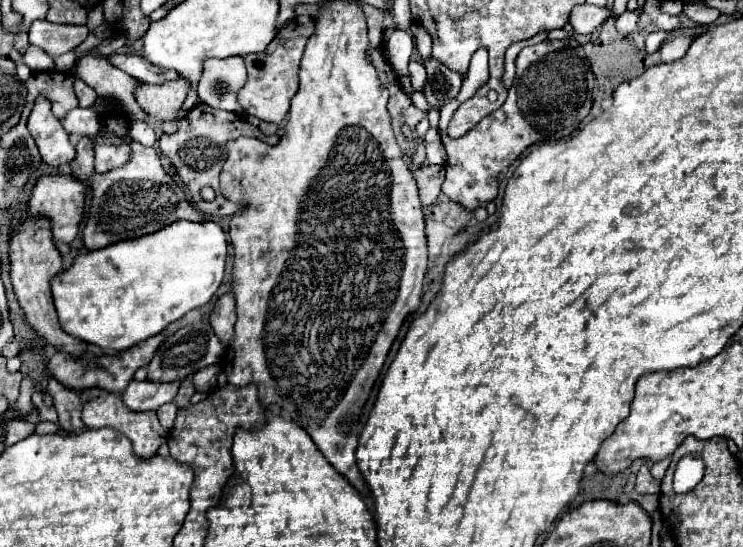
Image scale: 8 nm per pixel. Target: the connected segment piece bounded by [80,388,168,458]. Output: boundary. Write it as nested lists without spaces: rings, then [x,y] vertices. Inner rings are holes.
[[[86,388],[84,392],[80,392],[82,396],[82,422],[86,424],[86,428],[114,428],[118,432],[122,432],[124,436],[130,438],[132,446],[134,446],[134,454],[140,458],[148,458],[154,456],[158,452],[158,446],[166,442],[166,430],[160,426],[156,412],[134,412],[130,408],[126,408],[126,404],[122,402],[122,394],[112,394],[100,388]]]

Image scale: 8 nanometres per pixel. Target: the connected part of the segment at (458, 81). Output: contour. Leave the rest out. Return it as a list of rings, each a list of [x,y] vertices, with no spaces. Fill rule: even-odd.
[[[424,60],[426,72],[428,72],[428,88],[424,88],[424,96],[430,106],[442,108],[452,98],[458,96],[462,86],[462,76],[458,72],[450,72],[444,64],[438,60]]]

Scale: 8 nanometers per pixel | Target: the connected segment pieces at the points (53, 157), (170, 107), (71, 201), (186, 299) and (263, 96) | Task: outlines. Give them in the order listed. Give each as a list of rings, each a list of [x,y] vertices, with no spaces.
[[[38,96],[28,118],[28,130],[36,140],[40,156],[50,166],[68,164],[74,160],[74,146],[68,140],[68,132],[62,128],[60,120],[52,114],[50,100]]]
[[[186,78],[170,80],[158,86],[138,84],[136,102],[148,112],[148,116],[160,118],[162,122],[166,122],[178,114],[178,110],[186,100],[188,90],[190,90],[190,82]]]
[[[48,174],[42,176],[30,196],[30,214],[44,214],[52,222],[52,234],[54,242],[66,242],[70,244],[78,236],[78,226],[82,222],[84,212],[84,200],[86,200],[86,184],[80,182],[72,174]]]
[[[176,222],[156,234],[122,240],[108,248],[78,254],[70,268],[52,278],[52,294],[64,332],[100,348],[126,350],[150,336],[160,334],[168,324],[180,320],[188,310],[204,306],[222,282],[227,258],[227,234],[216,222]]]
[[[294,16],[264,52],[244,56],[248,68],[248,84],[240,90],[240,104],[246,114],[274,124],[280,124],[284,120],[290,110],[290,100],[298,90],[298,66],[312,32],[314,20],[310,16]]]

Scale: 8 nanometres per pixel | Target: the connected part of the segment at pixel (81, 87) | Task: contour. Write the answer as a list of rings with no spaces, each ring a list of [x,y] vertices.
[[[74,78],[74,92],[76,92],[82,108],[90,108],[90,106],[94,104],[94,100],[98,98],[98,94],[96,94],[88,84],[84,84],[84,82],[78,80],[78,78]]]

